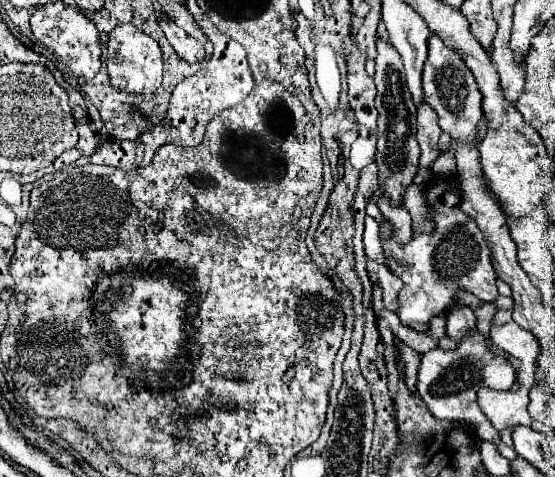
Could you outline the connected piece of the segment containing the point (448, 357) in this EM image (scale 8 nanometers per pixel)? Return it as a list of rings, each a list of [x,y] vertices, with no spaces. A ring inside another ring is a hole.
[[[472,332],[470,338],[460,342],[458,350],[454,352],[444,352],[440,348],[434,348],[422,354],[422,362],[418,370],[418,394],[426,404],[426,408],[432,412],[432,416],[438,420],[466,420],[478,424],[482,440],[494,442],[504,458],[514,460],[516,458],[514,448],[500,442],[500,432],[476,406],[476,392],[480,388],[480,380],[488,382],[488,388],[496,388],[496,390],[510,390],[510,386],[516,380],[516,370],[512,368],[512,364],[506,358],[494,356],[488,350],[480,332]]]

